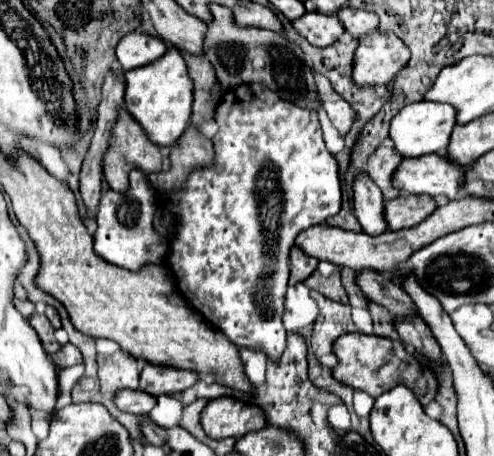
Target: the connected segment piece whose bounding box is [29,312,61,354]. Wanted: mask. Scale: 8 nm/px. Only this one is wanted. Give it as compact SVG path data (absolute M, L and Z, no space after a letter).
M37 312L31 314L29 324L35 328L35 332L37 332L37 336L39 336L39 340L41 340L47 354L53 354L53 352L57 352L61 348L53 338L53 332L55 332L53 326L49 324L49 320L43 314L37 314Z

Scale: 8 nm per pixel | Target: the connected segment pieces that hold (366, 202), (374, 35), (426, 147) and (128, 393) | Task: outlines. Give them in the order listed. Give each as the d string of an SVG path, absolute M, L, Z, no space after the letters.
M365 172L359 174L353 182L353 208L355 208L355 216L361 224L361 228L369 236L377 236L377 234L385 232L385 216L381 216L381 212L383 212L383 194L381 194L379 186Z
M369 32L359 40L353 56L353 82L359 88L389 84L409 62L409 50L391 32Z
M415 102L407 104L397 116L393 116L389 126L389 138L393 142L393 150L403 158L419 158L425 154L441 154L445 152L445 144L449 144L449 132L455 128L453 124L453 108L449 104L433 104L433 102Z
M121 390L115 394L115 404L117 408L121 408L123 412L131 412L131 414L139 414L145 416L151 412L151 408L157 404L155 396L149 396L145 392L133 392L133 390Z

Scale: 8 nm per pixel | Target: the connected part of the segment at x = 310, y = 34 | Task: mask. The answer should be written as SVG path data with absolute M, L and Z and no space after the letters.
M315 12L303 14L301 18L297 18L293 22L293 28L309 44L319 48L333 44L345 32L345 28L341 28L341 22L337 20L335 14L315 14Z

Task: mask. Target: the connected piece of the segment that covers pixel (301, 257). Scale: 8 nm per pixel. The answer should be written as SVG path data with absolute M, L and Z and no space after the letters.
M293 246L291 248L291 278L289 278L289 284L297 284L297 282L303 282L307 280L313 270L317 268L319 260L307 256L299 246Z

